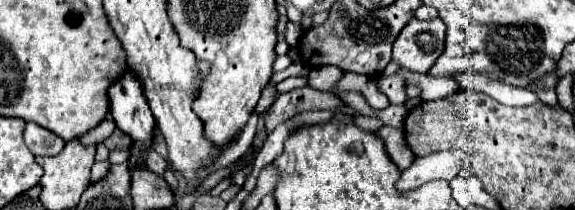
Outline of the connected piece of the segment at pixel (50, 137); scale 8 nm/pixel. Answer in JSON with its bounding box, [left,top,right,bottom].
[24,122,64,156]

